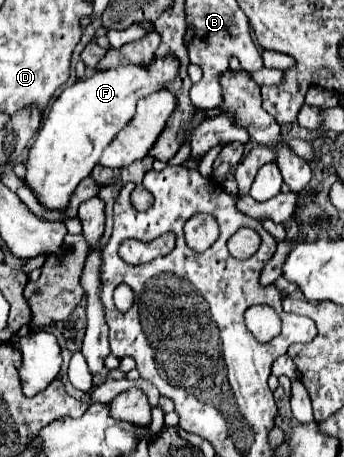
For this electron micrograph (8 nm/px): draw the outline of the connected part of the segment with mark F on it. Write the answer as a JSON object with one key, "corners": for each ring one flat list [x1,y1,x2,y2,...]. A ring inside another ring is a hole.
{"corners":[[168,55,162,59,154,59,146,67,126,65,118,69,96,71,92,77,76,81,72,87,64,89,48,109,46,119,26,159,24,185,36,193,40,205,48,211,64,213,78,183,92,173,100,159,100,153,134,117,138,99,146,97,148,93,160,91,166,81,172,81,176,77,176,73,178,61]]}

